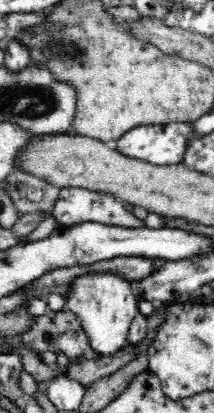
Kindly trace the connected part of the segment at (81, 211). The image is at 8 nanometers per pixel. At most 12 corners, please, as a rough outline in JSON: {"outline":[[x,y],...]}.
{"outline":[[61,187],[51,213],[59,229],[87,221],[143,229],[121,199]]}

